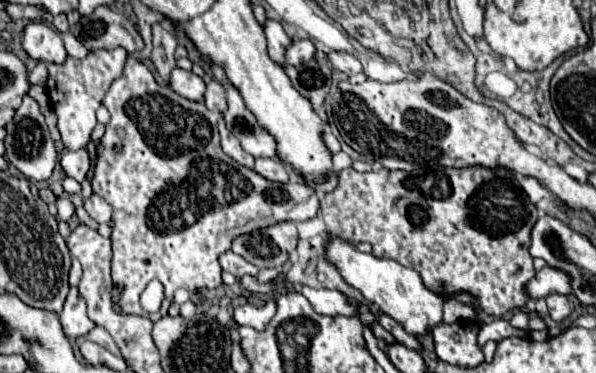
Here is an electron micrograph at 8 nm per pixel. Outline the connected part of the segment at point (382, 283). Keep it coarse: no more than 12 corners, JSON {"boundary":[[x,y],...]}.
{"boundary":[[332,236],[326,258],[412,336],[442,322],[444,298],[414,268]]}

